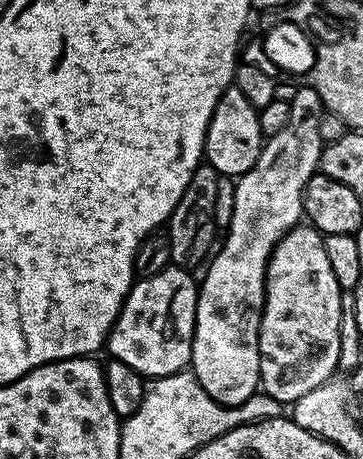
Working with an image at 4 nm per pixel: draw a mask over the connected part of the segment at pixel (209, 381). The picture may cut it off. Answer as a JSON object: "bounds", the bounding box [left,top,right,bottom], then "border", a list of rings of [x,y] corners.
{"bounds":[191,85,323,407],"border":[[[301,85],[299,86],[298,93],[295,94],[295,99],[288,105],[291,109],[291,117],[287,121],[287,125],[283,125],[283,129],[279,129],[279,133],[270,135],[264,140],[255,165],[246,175],[240,176],[240,178],[236,180],[236,187],[234,189],[234,212],[231,215],[229,226],[224,232],[224,235],[226,234],[225,240],[223,240],[222,243],[220,240],[215,254],[208,260],[207,266],[204,268],[204,271],[206,270],[205,280],[203,278],[200,280],[199,290],[197,292],[197,312],[195,313],[193,348],[191,349],[191,370],[194,377],[199,381],[199,385],[203,385],[205,392],[208,393],[216,403],[222,403],[224,407],[239,407],[248,404],[250,402],[248,399],[251,398],[253,394],[258,394],[261,386],[262,361],[261,350],[259,349],[259,329],[261,328],[261,318],[263,317],[263,309],[265,308],[265,270],[267,269],[269,258],[277,242],[279,242],[292,227],[296,227],[302,222],[303,212],[305,210],[305,186],[310,177],[318,170],[321,161],[321,149],[323,144],[319,137],[319,121],[323,114],[323,108],[319,93],[315,93],[313,87]]]}

